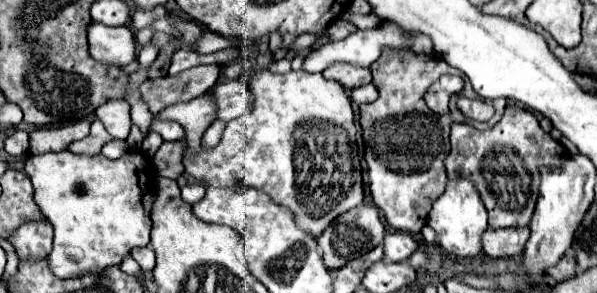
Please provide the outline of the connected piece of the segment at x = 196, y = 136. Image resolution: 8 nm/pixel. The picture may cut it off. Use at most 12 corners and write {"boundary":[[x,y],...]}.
{"boundary":[[212,93],[172,105],[157,119],[184,127],[188,158],[200,151],[202,133],[214,121]]}

